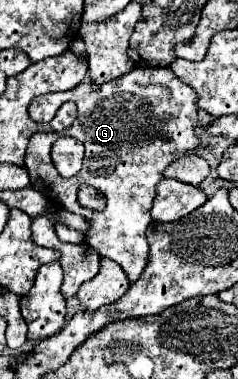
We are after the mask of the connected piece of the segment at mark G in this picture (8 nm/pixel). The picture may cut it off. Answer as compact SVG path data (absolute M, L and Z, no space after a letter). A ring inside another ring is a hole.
M134 68L130 74L124 74L122 78L110 80L106 84L78 84L72 90L58 92L58 94L46 94L30 104L30 116L32 118L54 118L56 110L68 102L74 100L78 106L78 118L76 122L62 134L58 132L38 132L30 138L26 148L26 170L32 180L32 188L38 190L42 196L50 198L50 202L66 206L70 212L84 216L92 222L90 234L86 234L88 246L92 246L100 256L108 256L114 262L118 262L124 272L128 274L130 282L138 280L138 276L144 270L146 258L148 258L148 242L146 242L146 228L152 222L150 208L156 194L156 184L162 180L162 174L166 166L170 166L174 160L184 158L186 154L192 154L200 148L202 140L202 126L198 124L198 94L184 84L180 78L176 78L168 68ZM60 136L76 136L86 146L84 156L84 168L74 178L62 178L50 158L50 148ZM80 186L92 186L100 194L106 196L106 206L100 212L88 210L80 206L78 202L78 190Z

